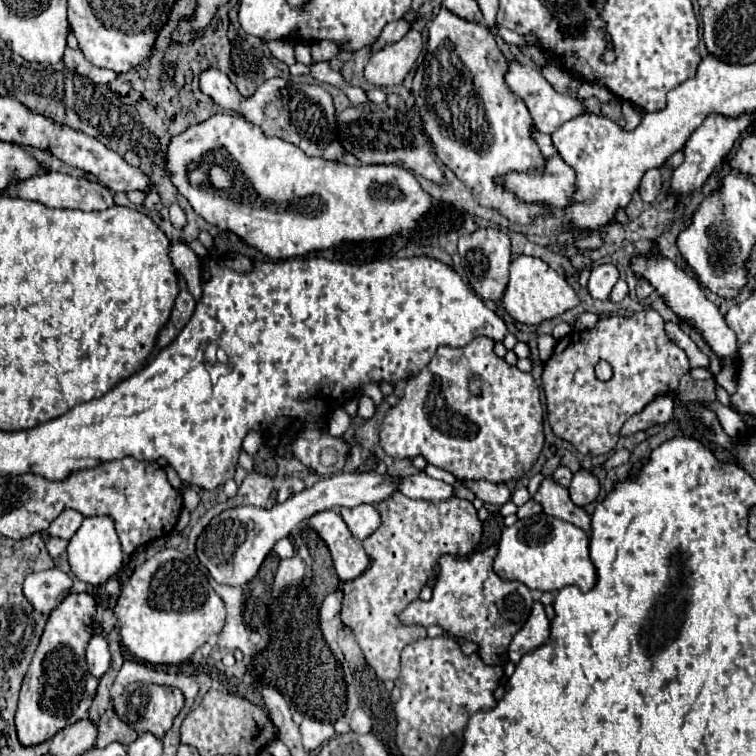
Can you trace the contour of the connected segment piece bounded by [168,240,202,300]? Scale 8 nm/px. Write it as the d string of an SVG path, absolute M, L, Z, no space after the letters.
M172 240L168 246L168 256L174 268L180 270L180 274L186 278L192 296L198 300L202 296L202 282L200 282L200 260L196 252L188 244L180 240Z

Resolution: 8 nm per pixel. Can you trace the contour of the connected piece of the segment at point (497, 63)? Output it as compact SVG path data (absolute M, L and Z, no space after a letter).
M440 8L428 34L426 60L416 70L412 94L436 156L464 182L478 204L498 210L514 224L532 224L548 212L548 206L544 202L524 202L498 182L508 172L544 170L544 156L532 142L534 122L524 100L516 98L504 82L508 60L500 52L494 34L486 26L462 20L446 8Z

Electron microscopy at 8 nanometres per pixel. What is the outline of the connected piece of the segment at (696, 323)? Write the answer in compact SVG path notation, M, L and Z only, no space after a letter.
M632 258L632 268L638 276L644 276L652 282L652 286L662 294L664 302L678 314L678 318L690 322L704 338L704 342L712 348L712 352L718 358L730 356L732 360L738 358L738 346L736 346L736 334L728 328L728 324L724 322L724 316L720 314L720 310L706 298L706 294L702 292L702 288L698 286L696 280L692 280L682 268L678 268L672 260L668 258Z

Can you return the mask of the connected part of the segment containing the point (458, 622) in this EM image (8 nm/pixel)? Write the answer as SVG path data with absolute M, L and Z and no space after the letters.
M496 546L486 550L474 552L470 556L458 558L444 554L438 558L440 574L434 584L434 596L428 602L416 600L412 602L402 614L400 620L404 624L420 624L430 626L438 624L444 628L448 636L478 642L478 654L486 664L500 664L498 654L508 650L512 636L524 626L526 618L530 616L534 594L528 586L514 580L502 580L494 570L492 562L498 554Z

